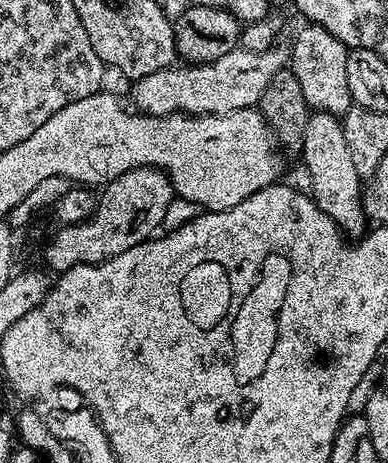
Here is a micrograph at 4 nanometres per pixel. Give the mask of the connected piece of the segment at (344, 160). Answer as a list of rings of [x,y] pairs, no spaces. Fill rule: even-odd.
[[[311,112],[305,126],[301,155],[307,167],[307,176],[311,179],[309,195],[315,205],[333,220],[344,237],[362,237],[369,224],[363,212],[364,181],[359,179],[357,169],[353,166],[340,117],[328,112]]]

